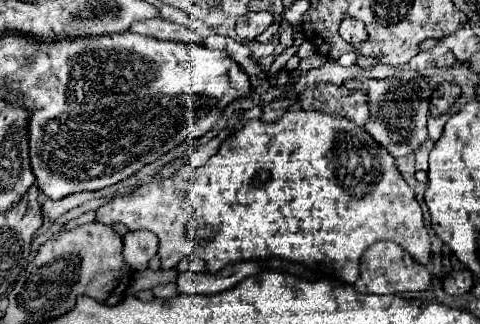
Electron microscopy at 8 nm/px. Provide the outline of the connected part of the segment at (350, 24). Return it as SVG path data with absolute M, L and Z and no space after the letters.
M345 16L343 22L341 22L341 36L343 36L349 44L359 46L359 44L363 44L363 42L367 40L367 30L365 26L363 26L363 22Z

